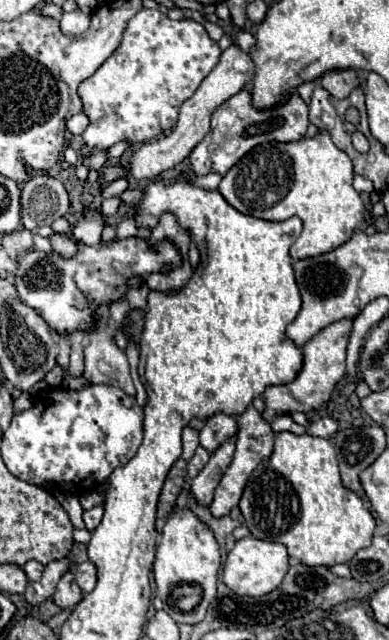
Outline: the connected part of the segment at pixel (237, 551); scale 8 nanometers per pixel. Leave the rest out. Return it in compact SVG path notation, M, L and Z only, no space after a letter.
M244 537L244 539L236 541L234 549L226 557L222 581L228 589L232 589L238 595L262 597L262 595L274 591L282 583L286 573L288 573L288 553L282 543L262 541L256 537Z

